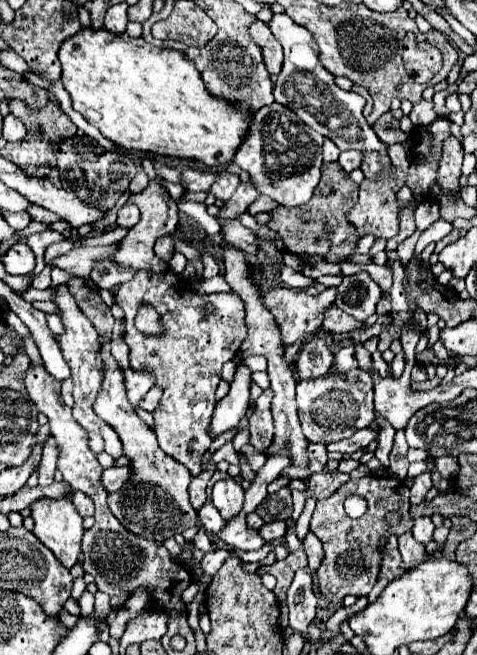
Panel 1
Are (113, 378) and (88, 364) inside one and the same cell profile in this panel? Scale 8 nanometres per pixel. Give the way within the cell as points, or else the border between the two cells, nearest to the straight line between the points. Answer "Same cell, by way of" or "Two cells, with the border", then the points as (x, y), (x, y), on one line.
Two cells, with the border (100, 337), (99, 342), (101, 345), (101, 356), (105, 365), (105, 373), (101, 393), (94, 403), (96, 414)

